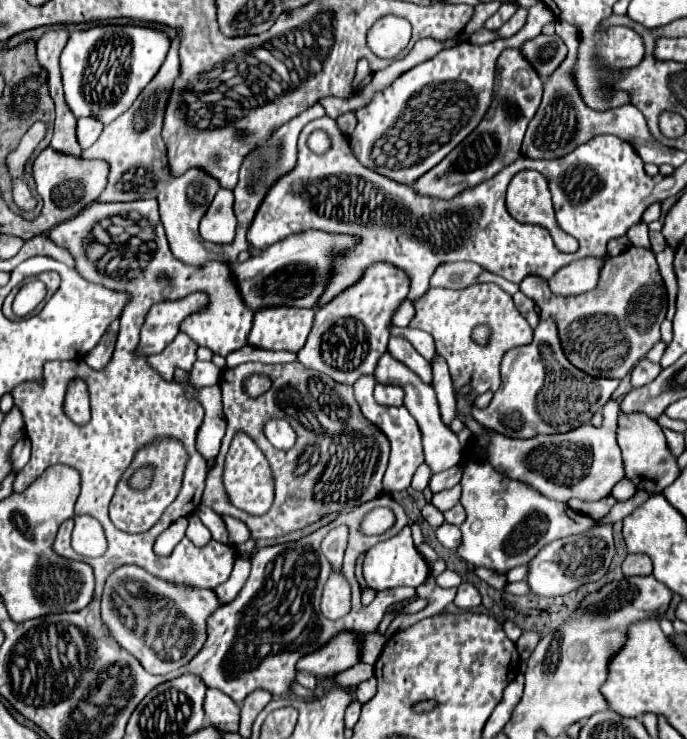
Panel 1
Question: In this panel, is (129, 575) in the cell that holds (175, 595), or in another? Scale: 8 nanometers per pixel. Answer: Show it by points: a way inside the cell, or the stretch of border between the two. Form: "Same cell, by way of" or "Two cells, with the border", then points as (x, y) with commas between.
Same cell, by way of (152, 583)

